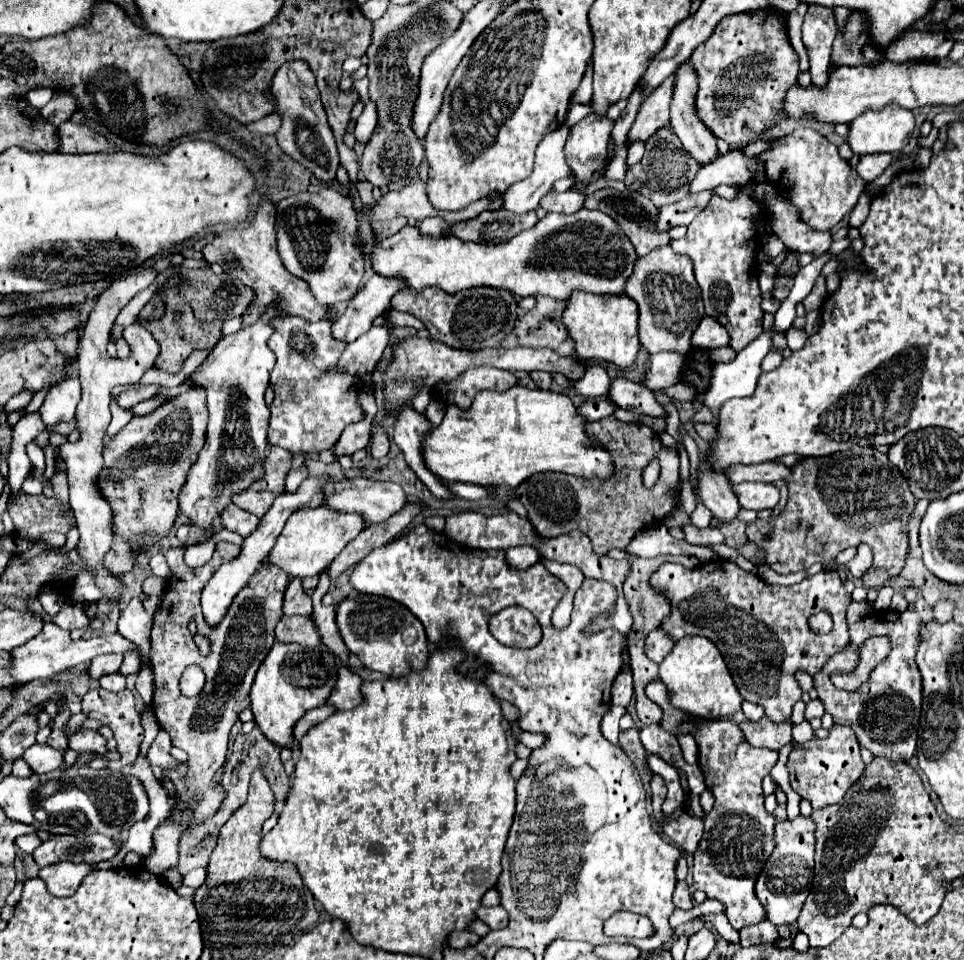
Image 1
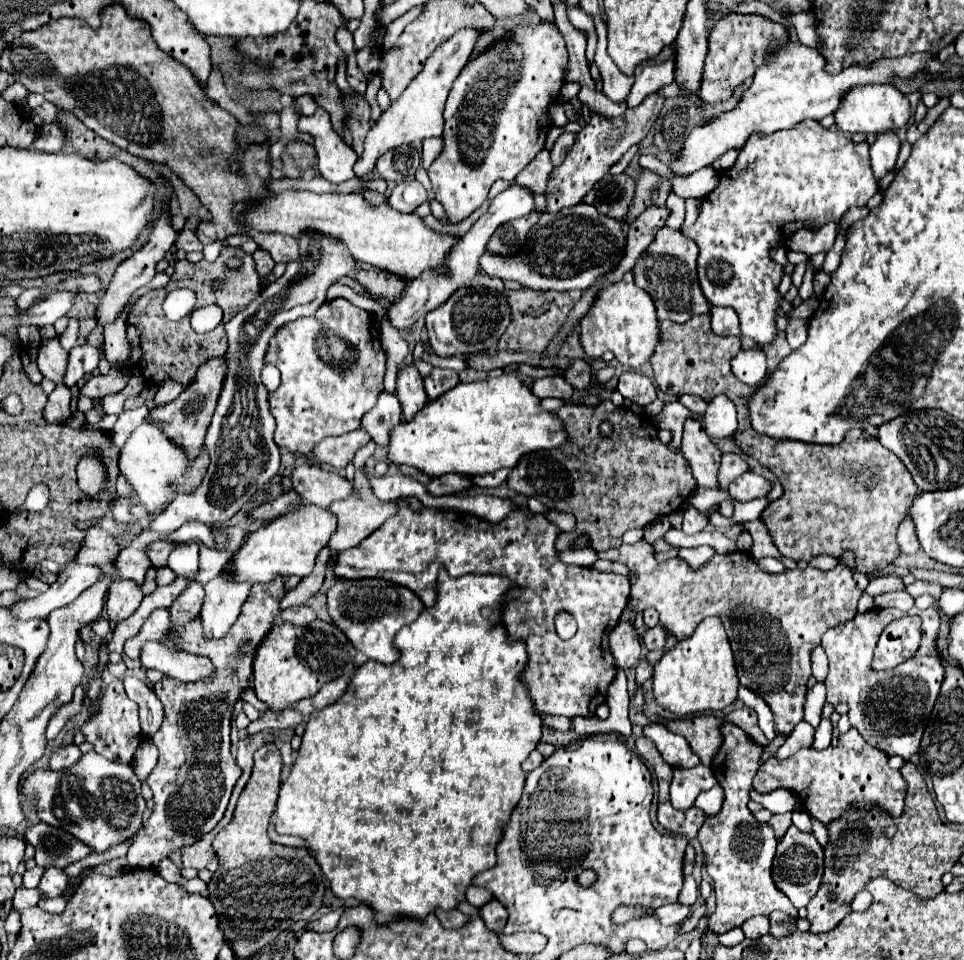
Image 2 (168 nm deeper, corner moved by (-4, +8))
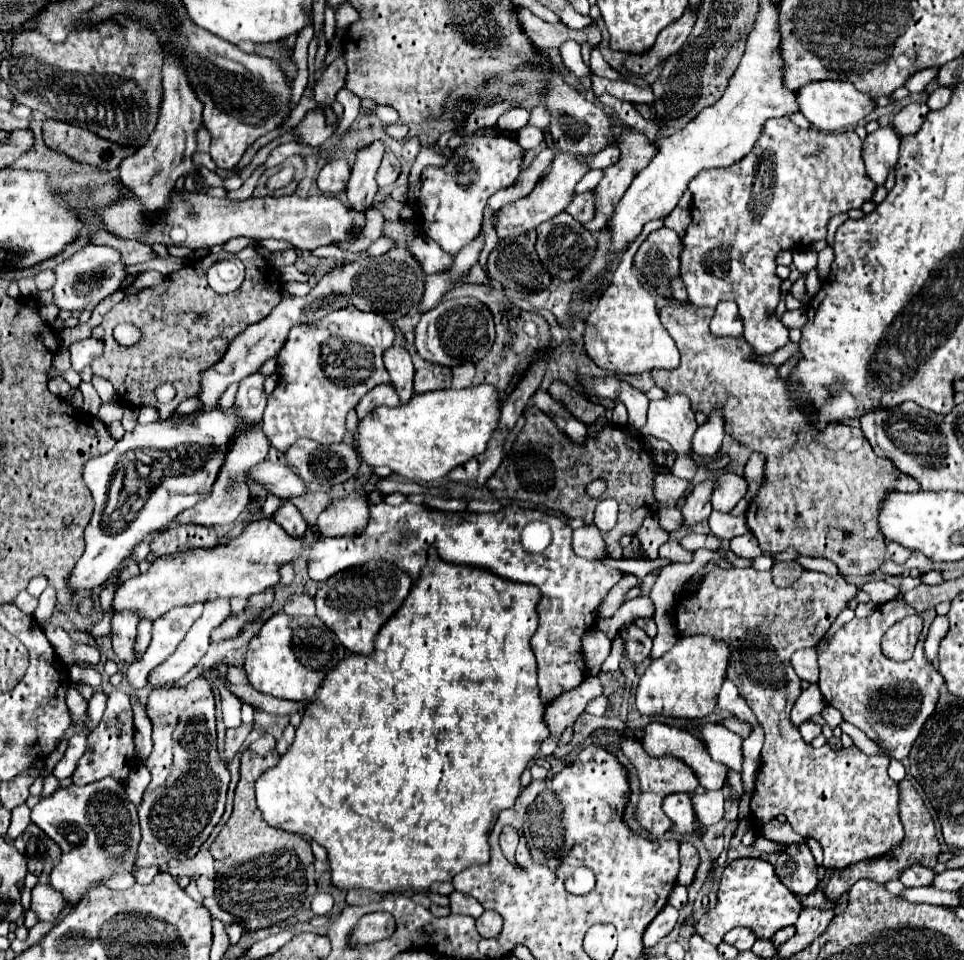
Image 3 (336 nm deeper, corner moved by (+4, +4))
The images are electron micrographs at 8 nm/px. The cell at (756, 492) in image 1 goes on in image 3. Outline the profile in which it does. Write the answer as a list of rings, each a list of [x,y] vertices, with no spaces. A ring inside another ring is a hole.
[[[723,472],[713,486],[713,496],[711,496],[713,510],[731,512],[735,504],[745,496],[745,492],[747,492],[747,482],[743,476],[737,476],[735,472]]]

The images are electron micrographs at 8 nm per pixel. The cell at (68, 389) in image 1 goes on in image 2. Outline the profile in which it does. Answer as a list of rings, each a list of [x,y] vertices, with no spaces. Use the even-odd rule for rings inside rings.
[[[89,344],[75,346],[69,352],[69,364],[67,364],[67,370],[65,370],[63,384],[67,388],[73,388],[79,380],[83,380],[85,376],[91,376],[93,370],[97,368],[97,364],[99,364],[97,348],[89,346]]]

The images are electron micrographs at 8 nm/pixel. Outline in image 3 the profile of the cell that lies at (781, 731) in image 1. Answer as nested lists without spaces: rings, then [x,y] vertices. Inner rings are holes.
[[[725,718],[725,720],[721,720],[721,724],[725,726],[725,728],[729,728],[731,732],[735,732],[735,734],[739,734],[739,736],[743,736],[743,738],[747,738],[749,736],[749,732],[751,732],[751,726],[749,724],[745,724],[745,722],[741,722],[741,720],[737,720],[737,718]]]

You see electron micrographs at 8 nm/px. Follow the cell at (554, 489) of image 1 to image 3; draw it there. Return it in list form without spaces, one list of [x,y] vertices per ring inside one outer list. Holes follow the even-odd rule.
[[[527,406],[525,408],[525,412],[523,412],[523,416],[525,416],[525,426],[521,428],[521,432],[517,434],[517,438],[515,438],[515,442],[511,444],[511,450],[507,452],[507,458],[503,458],[503,462],[501,462],[501,466],[497,468],[497,472],[487,480],[487,488],[491,490],[491,494],[495,496],[495,498],[499,498],[499,500],[519,500],[519,502],[533,502],[535,506],[539,506],[539,508],[551,508],[551,510],[559,510],[559,512],[563,512],[565,516],[571,516],[571,518],[583,518],[587,524],[591,524],[593,522],[593,510],[595,510],[595,506],[597,506],[597,502],[599,502],[599,498],[595,500],[595,498],[589,498],[587,496],[587,492],[585,492],[585,486],[589,484],[589,482],[593,482],[593,480],[597,480],[597,478],[605,478],[607,480],[607,494],[603,494],[603,498],[605,496],[609,496],[609,498],[615,498],[617,500],[617,504],[619,504],[619,518],[617,518],[617,524],[615,524],[615,528],[611,530],[611,532],[607,532],[607,534],[603,534],[603,540],[605,540],[605,544],[607,544],[607,550],[609,550],[609,554],[611,554],[611,558],[621,558],[623,556],[623,550],[621,550],[621,546],[619,546],[619,538],[623,536],[623,534],[627,534],[627,532],[635,532],[639,526],[641,526],[641,522],[643,522],[643,518],[647,516],[647,514],[655,514],[657,512],[657,502],[655,502],[655,498],[653,498],[653,478],[659,474],[659,468],[655,466],[655,462],[653,462],[653,458],[651,458],[651,454],[649,454],[649,450],[647,450],[647,446],[645,446],[645,442],[641,440],[641,438],[633,438],[633,436],[629,436],[629,432],[627,432],[627,428],[619,428],[619,426],[611,426],[611,428],[607,428],[607,430],[601,430],[601,432],[597,432],[597,436],[595,438],[587,438],[587,442],[585,442],[585,446],[579,446],[579,444],[571,444],[569,440],[565,440],[567,436],[551,422],[551,418],[545,414],[545,412],[541,412],[537,406]]]

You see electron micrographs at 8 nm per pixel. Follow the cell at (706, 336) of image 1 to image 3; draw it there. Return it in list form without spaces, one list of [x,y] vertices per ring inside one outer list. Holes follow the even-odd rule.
[[[721,302],[715,308],[715,316],[711,320],[711,332],[715,336],[741,336],[743,322],[739,316],[735,302]]]

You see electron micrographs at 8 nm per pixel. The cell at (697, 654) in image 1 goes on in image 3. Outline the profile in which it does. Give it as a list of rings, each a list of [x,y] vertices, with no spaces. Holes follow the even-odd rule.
[[[679,636],[675,646],[661,658],[655,658],[637,686],[637,710],[649,716],[705,718],[717,706],[717,696],[729,664],[729,650],[711,636]]]

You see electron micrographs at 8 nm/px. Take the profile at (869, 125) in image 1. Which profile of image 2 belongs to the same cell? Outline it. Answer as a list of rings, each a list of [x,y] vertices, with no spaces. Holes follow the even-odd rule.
[[[869,84],[869,86],[857,86],[845,94],[845,100],[841,108],[835,112],[835,120],[839,130],[847,134],[885,134],[895,132],[899,128],[907,128],[911,120],[911,104],[905,94],[893,84]]]

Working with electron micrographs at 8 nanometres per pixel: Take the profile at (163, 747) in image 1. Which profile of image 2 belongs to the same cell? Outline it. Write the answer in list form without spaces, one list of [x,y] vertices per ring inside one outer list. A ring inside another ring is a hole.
[[[125,678],[125,692],[131,700],[139,704],[139,718],[141,730],[145,736],[152,737],[161,727],[164,720],[163,704],[157,700],[157,696],[149,684],[137,680],[137,678]]]

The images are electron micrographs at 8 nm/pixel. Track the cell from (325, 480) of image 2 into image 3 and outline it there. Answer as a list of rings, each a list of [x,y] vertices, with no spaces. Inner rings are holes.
[[[269,460],[257,464],[257,468],[251,468],[249,478],[265,486],[271,494],[283,500],[293,498],[293,496],[303,496],[307,492],[305,482],[291,468],[283,464],[273,464]]]

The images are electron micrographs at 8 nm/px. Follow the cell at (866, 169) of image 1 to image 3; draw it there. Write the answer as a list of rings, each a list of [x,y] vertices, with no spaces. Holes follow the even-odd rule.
[[[879,128],[863,140],[863,162],[877,186],[885,182],[889,170],[897,164],[899,140],[901,138],[893,128]]]

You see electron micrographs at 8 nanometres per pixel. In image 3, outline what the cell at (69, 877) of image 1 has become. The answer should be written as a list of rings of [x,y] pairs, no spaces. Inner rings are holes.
[[[37,884],[33,888],[33,904],[31,910],[37,914],[41,922],[53,922],[65,908],[65,900],[61,892],[55,892],[49,884]]]

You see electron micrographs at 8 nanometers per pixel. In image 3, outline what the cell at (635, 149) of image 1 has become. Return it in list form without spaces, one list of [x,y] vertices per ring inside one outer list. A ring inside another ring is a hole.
[[[589,170],[579,182],[577,182],[577,188],[575,188],[575,194],[583,194],[583,192],[589,192],[593,190],[601,180],[601,170]]]

